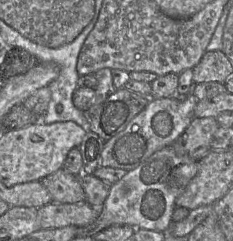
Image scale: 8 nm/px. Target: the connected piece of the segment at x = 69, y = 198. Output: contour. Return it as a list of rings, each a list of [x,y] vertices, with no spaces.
[[[64,168],[44,177],[41,180],[56,203],[86,202],[86,195],[79,177],[65,171]]]

